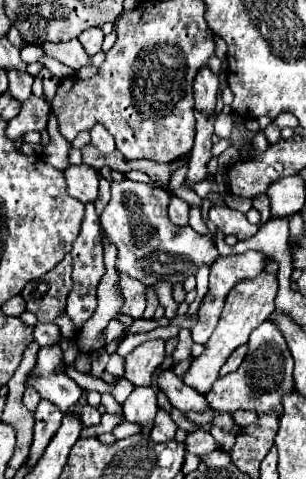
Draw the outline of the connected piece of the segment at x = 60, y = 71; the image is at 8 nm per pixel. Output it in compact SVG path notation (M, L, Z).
M43 56L43 59L39 59L39 63L45 65L45 67L47 67L55 77L59 77L59 79L75 75L75 71L73 71L73 69L65 67L63 63L57 63L57 61L55 61L55 59L51 59L51 57Z

